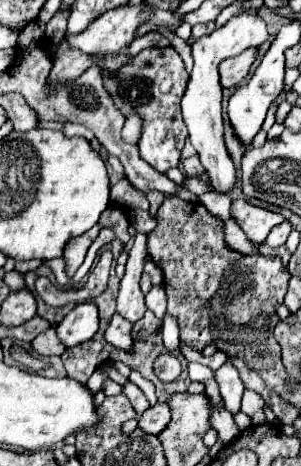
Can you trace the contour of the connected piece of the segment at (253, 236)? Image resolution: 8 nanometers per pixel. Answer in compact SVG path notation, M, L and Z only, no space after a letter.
M234 200L230 206L232 218L238 222L238 226L244 230L246 238L252 244L262 244L270 230L284 222L284 216L278 212L270 212L264 208L256 208L244 200Z

